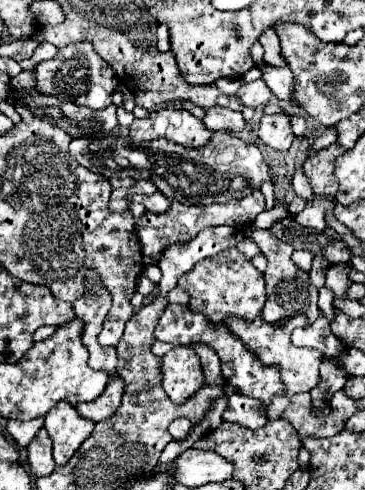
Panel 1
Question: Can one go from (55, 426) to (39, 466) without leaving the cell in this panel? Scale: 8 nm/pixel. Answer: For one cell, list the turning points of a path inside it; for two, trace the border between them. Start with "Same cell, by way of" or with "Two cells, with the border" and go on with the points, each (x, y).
Two cells, with the border (44, 427), (46, 429), (46, 432), (48, 432), (48, 436), (50, 436), (50, 438), (52, 439), (52, 454), (54, 462), (57, 465)

